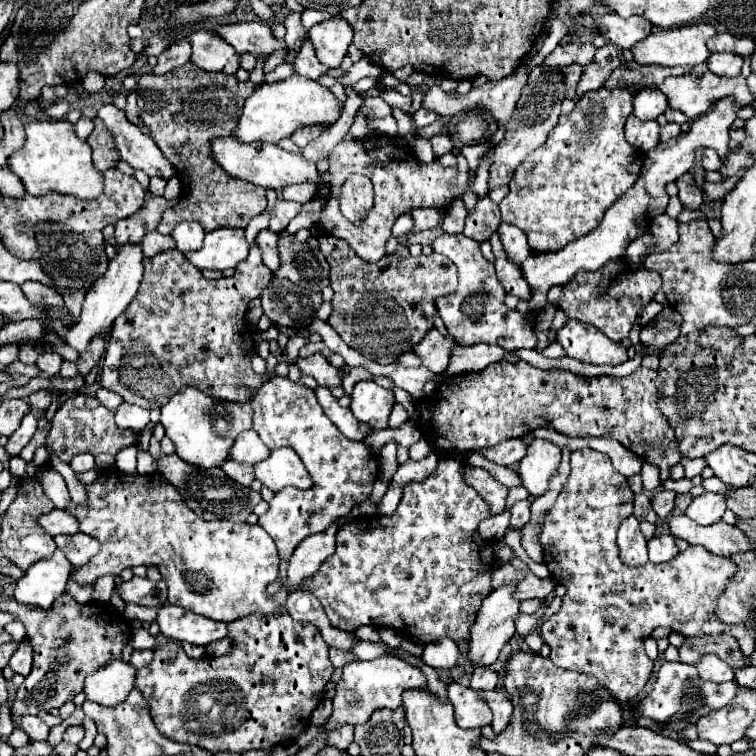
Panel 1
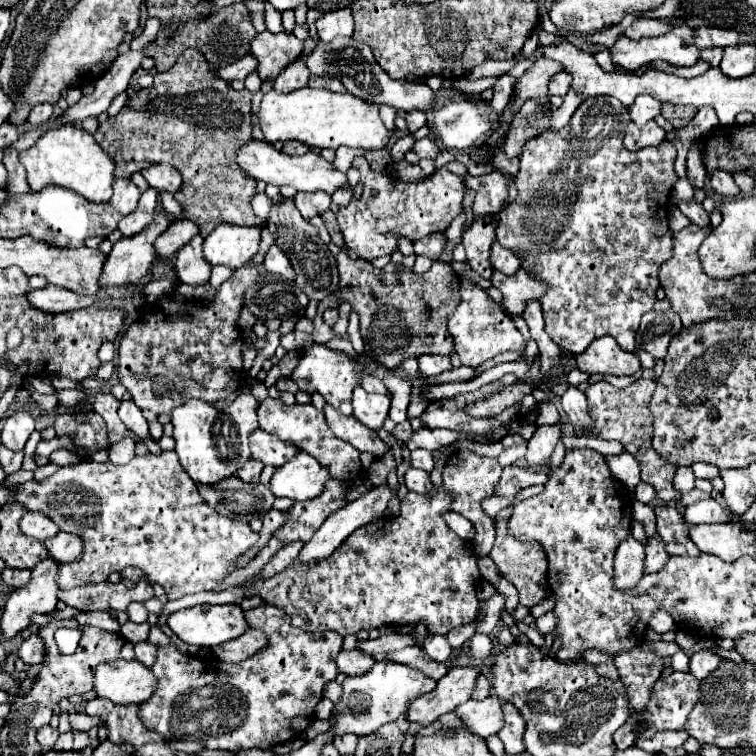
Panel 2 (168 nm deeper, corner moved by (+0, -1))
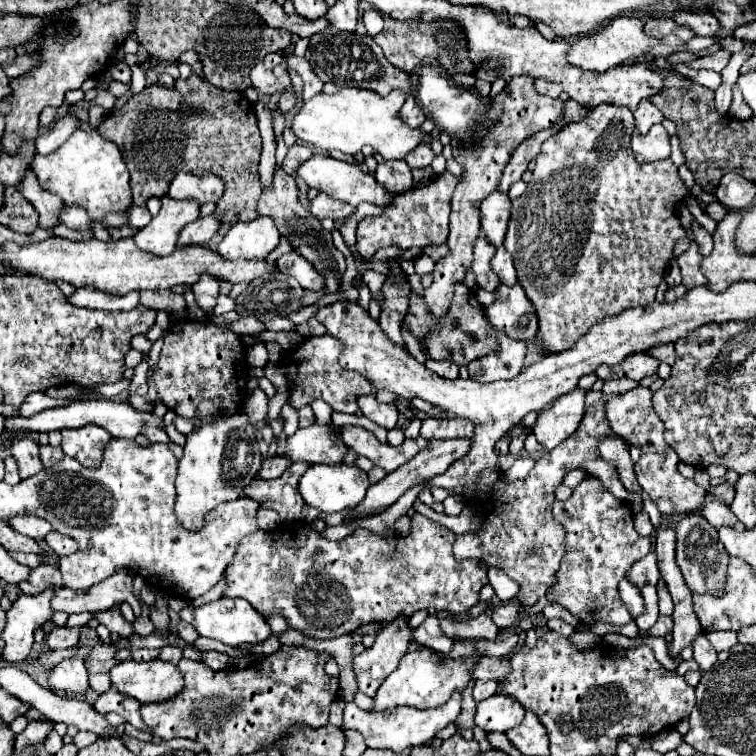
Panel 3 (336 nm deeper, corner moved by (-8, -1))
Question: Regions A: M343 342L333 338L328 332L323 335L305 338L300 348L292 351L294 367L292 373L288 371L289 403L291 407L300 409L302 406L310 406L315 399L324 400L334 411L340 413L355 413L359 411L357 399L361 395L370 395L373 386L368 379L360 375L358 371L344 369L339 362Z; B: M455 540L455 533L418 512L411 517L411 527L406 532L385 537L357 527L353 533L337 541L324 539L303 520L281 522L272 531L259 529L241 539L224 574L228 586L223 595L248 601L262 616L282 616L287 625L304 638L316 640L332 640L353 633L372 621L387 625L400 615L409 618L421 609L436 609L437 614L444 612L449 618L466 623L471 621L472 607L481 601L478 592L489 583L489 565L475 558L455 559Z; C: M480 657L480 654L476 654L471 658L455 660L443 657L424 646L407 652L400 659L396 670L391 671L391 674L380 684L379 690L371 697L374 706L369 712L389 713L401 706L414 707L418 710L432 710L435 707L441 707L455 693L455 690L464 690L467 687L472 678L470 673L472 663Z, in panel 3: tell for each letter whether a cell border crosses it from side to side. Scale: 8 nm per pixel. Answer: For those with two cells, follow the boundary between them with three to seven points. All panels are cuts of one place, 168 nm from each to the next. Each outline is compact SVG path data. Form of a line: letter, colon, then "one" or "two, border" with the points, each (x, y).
A: one
B: one
C: one

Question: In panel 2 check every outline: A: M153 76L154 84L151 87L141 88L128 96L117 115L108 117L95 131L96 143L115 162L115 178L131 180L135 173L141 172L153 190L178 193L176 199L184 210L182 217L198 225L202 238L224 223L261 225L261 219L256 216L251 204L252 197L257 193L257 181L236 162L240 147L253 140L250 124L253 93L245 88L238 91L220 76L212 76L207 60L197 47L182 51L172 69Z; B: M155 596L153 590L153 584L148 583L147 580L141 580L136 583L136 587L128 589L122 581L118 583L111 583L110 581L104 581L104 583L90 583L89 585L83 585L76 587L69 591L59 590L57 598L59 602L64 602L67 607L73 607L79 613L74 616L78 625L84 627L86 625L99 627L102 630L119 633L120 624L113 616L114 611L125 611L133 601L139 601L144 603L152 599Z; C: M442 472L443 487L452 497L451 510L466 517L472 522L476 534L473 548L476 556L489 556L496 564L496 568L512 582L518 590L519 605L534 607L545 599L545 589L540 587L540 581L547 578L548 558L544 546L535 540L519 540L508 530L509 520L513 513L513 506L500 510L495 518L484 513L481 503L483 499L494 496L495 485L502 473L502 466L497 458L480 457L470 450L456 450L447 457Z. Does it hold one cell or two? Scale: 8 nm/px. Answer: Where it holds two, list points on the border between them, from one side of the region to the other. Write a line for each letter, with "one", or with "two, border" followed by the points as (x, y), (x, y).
A: two, border (141, 172), (148, 165), (167, 162), (182, 177), (179, 192)
B: two, border (79, 612), (81, 610), (108, 610), (111, 612)
C: two, border (494, 518), (495, 533), (489, 555)

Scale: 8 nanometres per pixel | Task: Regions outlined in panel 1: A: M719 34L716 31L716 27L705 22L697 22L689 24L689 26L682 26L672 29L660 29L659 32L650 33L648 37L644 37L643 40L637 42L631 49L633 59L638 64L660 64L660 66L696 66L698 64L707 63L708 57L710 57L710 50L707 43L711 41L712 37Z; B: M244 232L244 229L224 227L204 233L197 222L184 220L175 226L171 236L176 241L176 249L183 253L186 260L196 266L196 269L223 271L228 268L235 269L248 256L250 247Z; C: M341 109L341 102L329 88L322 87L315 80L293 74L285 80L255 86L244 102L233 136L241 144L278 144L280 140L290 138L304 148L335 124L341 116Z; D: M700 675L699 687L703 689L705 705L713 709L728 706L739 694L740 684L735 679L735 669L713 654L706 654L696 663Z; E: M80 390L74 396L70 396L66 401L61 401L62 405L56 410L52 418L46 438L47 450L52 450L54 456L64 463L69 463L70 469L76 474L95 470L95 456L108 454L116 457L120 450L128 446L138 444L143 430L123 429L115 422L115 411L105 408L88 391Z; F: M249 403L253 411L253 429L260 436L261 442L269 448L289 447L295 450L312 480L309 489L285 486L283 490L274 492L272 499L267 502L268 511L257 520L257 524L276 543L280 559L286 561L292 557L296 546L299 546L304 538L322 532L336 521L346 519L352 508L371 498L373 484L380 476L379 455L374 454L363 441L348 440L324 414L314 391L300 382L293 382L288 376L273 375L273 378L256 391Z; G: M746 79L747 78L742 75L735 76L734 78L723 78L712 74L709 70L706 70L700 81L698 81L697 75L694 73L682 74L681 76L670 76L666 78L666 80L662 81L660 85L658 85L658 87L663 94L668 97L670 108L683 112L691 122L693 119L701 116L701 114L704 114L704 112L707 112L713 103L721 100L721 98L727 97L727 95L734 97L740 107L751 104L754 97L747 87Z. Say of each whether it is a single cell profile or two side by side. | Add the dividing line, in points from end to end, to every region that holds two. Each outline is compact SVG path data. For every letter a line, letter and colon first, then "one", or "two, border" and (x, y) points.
A: one
B: two, border (205, 233), (202, 238), (202, 244), (198, 249), (188, 250), (183, 253)
C: two, border (326, 127), (320, 123), (301, 126), (291, 134), (290, 138)
D: two, border (734, 679), (718, 682), (701, 681)
E: two, border (94, 457), (88, 452), (80, 452), (68, 462)
F: one
G: one

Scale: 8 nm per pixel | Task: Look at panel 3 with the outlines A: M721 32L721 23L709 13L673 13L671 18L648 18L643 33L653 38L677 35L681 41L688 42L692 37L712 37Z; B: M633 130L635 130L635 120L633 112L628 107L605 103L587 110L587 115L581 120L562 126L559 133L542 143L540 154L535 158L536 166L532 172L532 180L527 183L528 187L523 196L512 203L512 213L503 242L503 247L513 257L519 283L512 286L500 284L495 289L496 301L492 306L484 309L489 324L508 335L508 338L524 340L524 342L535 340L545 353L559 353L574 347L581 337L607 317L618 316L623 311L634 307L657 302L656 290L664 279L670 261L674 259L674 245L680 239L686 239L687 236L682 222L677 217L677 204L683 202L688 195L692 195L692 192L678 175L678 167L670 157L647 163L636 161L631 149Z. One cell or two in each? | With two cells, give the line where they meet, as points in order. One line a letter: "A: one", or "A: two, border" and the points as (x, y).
A: two, border (670, 18), (687, 26), (695, 36)
B: two, border (519, 281), (524, 293), (535, 309), (538, 323), (535, 339)

